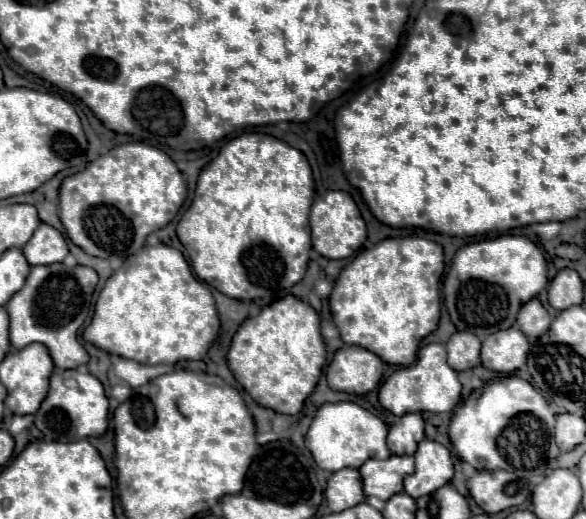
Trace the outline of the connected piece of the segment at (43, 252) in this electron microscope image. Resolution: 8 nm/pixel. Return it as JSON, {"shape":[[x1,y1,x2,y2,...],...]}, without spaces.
{"shape":[[40,223,30,241,22,247,22,253,30,265,52,265,54,261,64,261,70,251,58,229,48,223]]}

